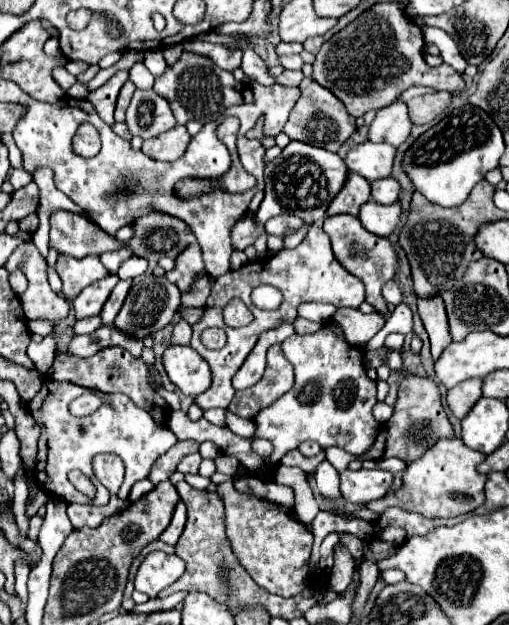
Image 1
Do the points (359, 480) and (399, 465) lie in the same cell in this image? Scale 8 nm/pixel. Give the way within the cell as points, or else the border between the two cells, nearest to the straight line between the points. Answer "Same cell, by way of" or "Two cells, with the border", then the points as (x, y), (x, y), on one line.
Two cells, with the border (363, 468), (390, 471), (394, 475)

